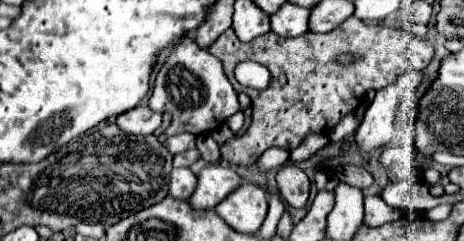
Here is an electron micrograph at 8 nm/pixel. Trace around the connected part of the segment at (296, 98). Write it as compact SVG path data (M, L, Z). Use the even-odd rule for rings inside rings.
M351 16L339 28L327 34L307 32L297 38L283 38L275 32L267 32L249 44L239 42L233 28L229 28L229 32L223 32L219 40L213 42L209 52L213 52L213 56L223 62L225 76L233 88L237 92L245 92L251 98L253 122L249 130L221 148L223 160L249 166L257 162L259 156L271 146L293 150L303 142L305 136L335 128L343 116L355 112L361 106L369 88L381 90L405 70L427 66L435 48L427 38L419 40L411 36L409 30L387 28L379 24L369 26ZM341 54L357 56L355 64L339 64L337 58ZM239 60L255 60L267 66L271 72L269 86L265 90L241 86L233 76L233 68Z

